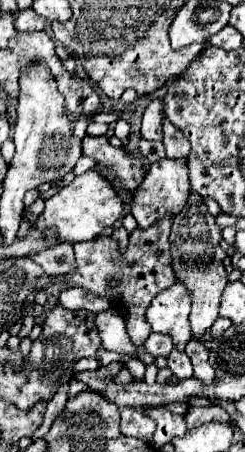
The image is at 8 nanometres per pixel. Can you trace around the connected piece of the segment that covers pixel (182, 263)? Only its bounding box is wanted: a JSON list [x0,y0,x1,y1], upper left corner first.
[169,193,227,343]

